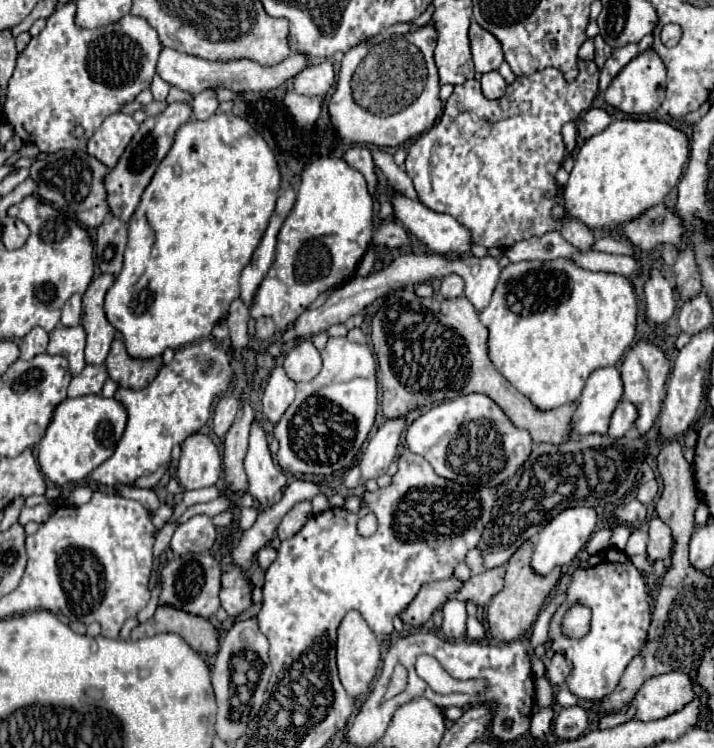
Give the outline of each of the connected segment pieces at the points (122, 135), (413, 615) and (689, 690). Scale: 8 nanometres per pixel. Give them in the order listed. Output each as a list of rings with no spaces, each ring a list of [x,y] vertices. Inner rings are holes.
[[[113,113],[101,123],[97,135],[89,139],[87,151],[89,155],[95,155],[107,169],[111,169],[119,161],[121,153],[125,151],[137,129],[139,125],[131,115]],[[95,141],[97,141],[97,153],[95,153]]]
[[[453,575],[447,581],[433,581],[433,583],[425,583],[419,591],[419,595],[413,599],[411,607],[407,607],[407,611],[403,611],[401,619],[407,625],[423,625],[431,619],[433,611],[443,607],[447,603],[447,599],[451,595],[455,595],[459,589],[463,587],[463,583]]]
[[[681,671],[651,677],[647,683],[643,683],[633,699],[633,705],[637,709],[635,719],[647,723],[669,717],[691,703],[693,697],[693,683]]]

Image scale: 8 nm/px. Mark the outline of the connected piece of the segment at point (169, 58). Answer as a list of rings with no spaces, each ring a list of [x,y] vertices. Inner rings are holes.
[[[169,47],[161,49],[159,61],[157,61],[157,75],[183,91],[189,91],[193,95],[201,93],[203,89],[211,89],[211,87],[223,87],[223,89],[231,89],[235,93],[243,93],[243,91],[263,91],[263,89],[275,89],[281,83],[289,81],[291,77],[295,77],[299,71],[303,71],[309,65],[309,59],[305,55],[293,55],[289,59],[285,59],[283,63],[275,65],[275,67],[259,67],[257,63],[251,63],[249,59],[239,59],[239,61],[231,61],[231,63],[219,63],[219,61],[207,61],[195,55],[187,55]]]

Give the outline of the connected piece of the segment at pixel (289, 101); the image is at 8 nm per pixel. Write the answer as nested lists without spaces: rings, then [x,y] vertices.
[[[289,91],[283,103],[287,105],[289,113],[293,115],[299,127],[313,127],[315,121],[319,119],[321,101],[317,97],[305,97],[305,95],[297,95],[295,91]]]

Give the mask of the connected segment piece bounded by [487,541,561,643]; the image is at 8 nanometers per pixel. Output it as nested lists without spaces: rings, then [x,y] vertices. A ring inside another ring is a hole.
[[[527,541],[509,559],[507,575],[505,575],[505,587],[489,603],[489,611],[487,611],[489,633],[491,633],[493,639],[497,639],[501,643],[511,643],[515,639],[521,639],[527,633],[527,629],[535,623],[547,595],[553,591],[553,587],[557,585],[557,581],[561,577],[559,567],[555,567],[555,571],[551,571],[551,575],[547,575],[547,577],[535,575],[535,571],[531,571],[531,567],[529,567],[529,561],[531,561],[531,541]]]

